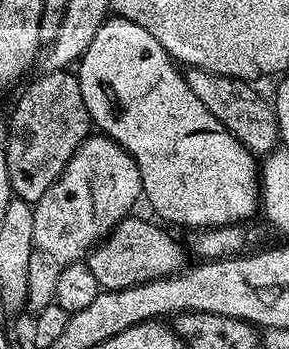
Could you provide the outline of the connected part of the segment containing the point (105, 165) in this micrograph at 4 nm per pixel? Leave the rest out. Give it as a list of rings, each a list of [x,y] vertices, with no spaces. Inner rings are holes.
[[[87,136],[71,156],[65,171],[56,179],[53,187],[49,187],[49,191],[45,191],[45,195],[41,195],[41,199],[34,202],[33,251],[29,255],[26,308],[38,311],[52,304],[57,279],[61,279],[61,271],[65,271],[65,267],[70,265],[80,264],[103,238],[115,230],[117,223],[121,223],[129,216],[134,210],[133,205],[141,196],[140,171],[126,149],[111,137]]]

